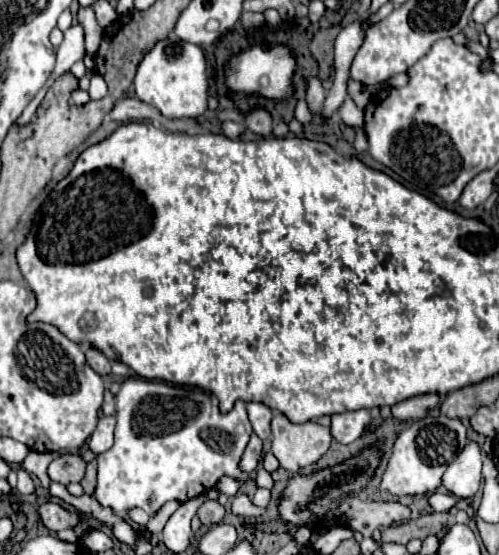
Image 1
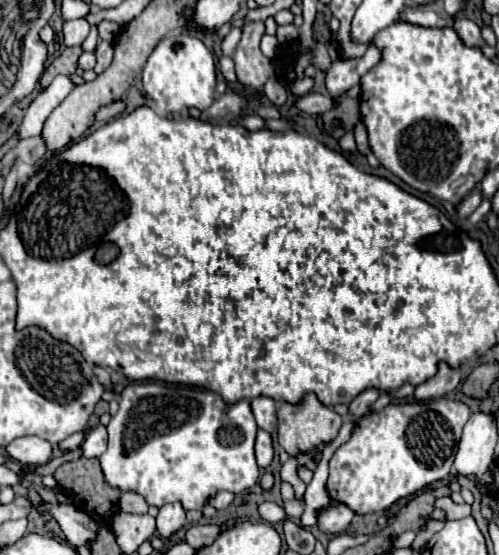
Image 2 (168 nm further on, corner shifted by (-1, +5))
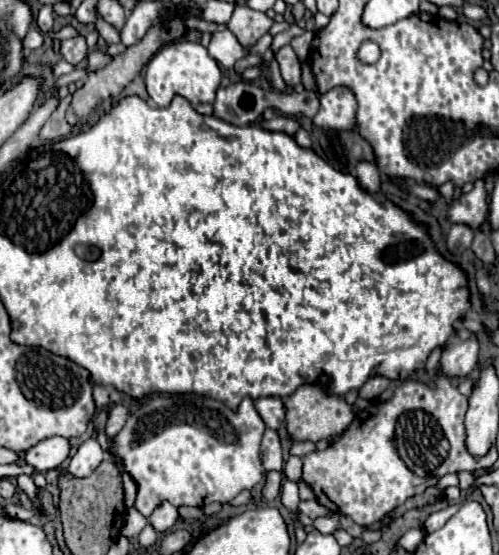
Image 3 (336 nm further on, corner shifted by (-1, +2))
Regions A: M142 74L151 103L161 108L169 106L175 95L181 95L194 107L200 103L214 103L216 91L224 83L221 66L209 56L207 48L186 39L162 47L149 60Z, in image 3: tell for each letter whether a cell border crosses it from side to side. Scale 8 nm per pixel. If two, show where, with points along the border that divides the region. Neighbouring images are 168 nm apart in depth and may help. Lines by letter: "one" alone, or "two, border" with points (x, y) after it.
A: one

